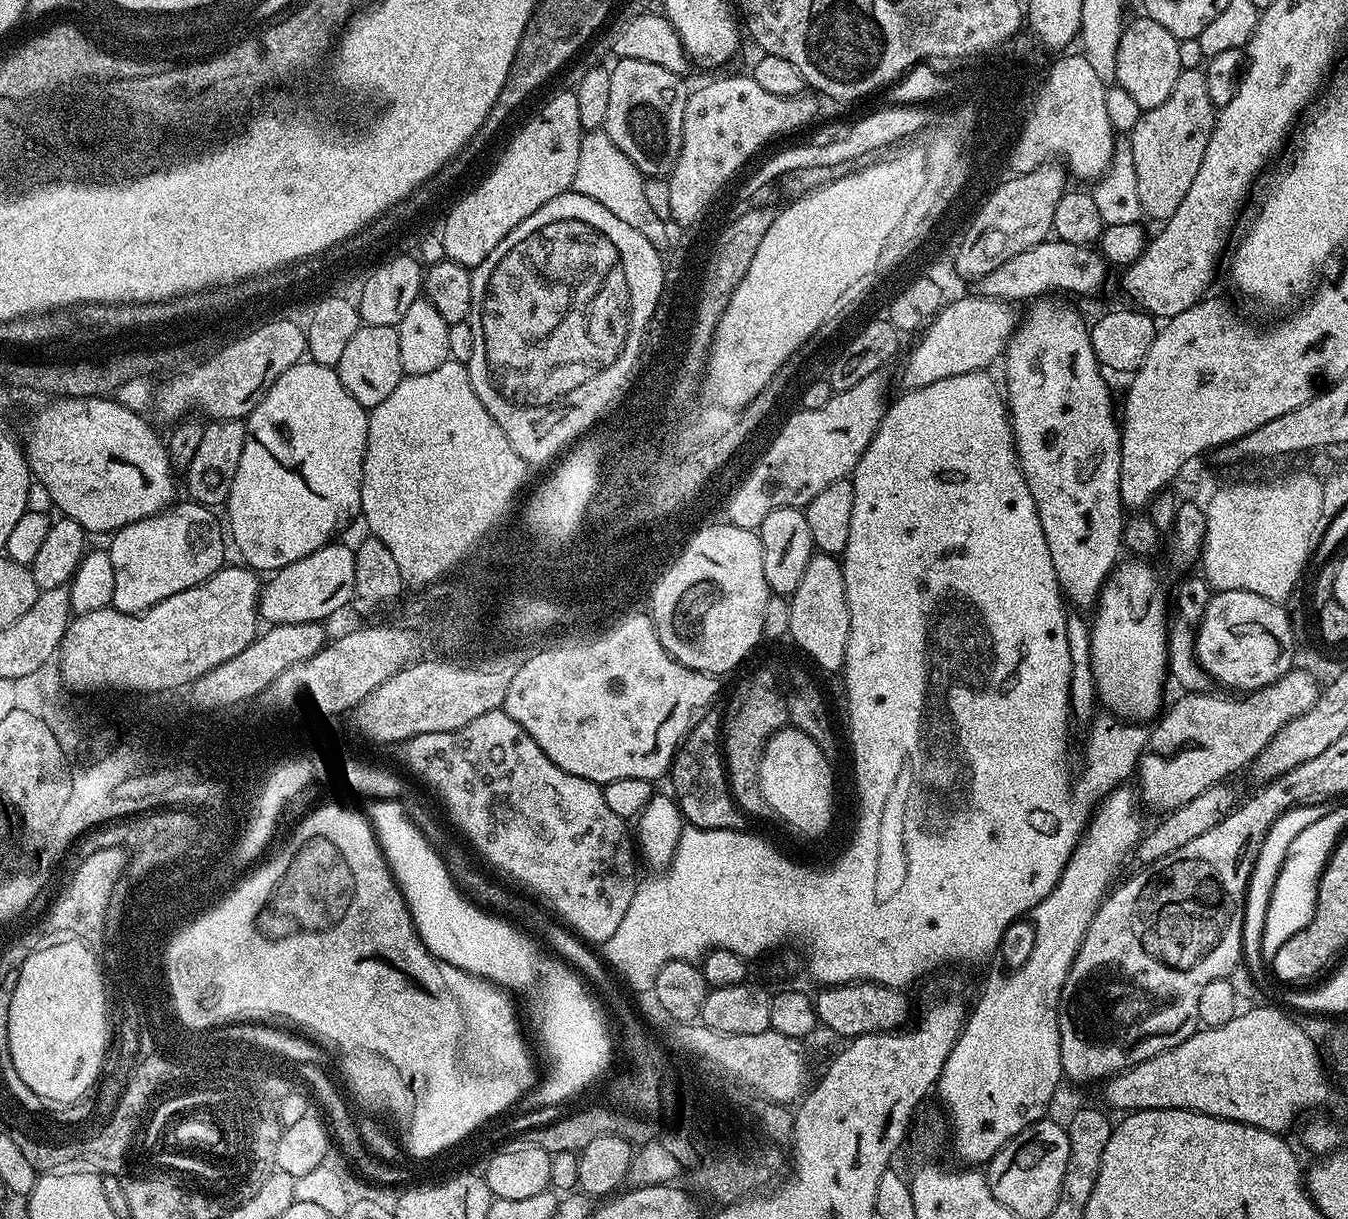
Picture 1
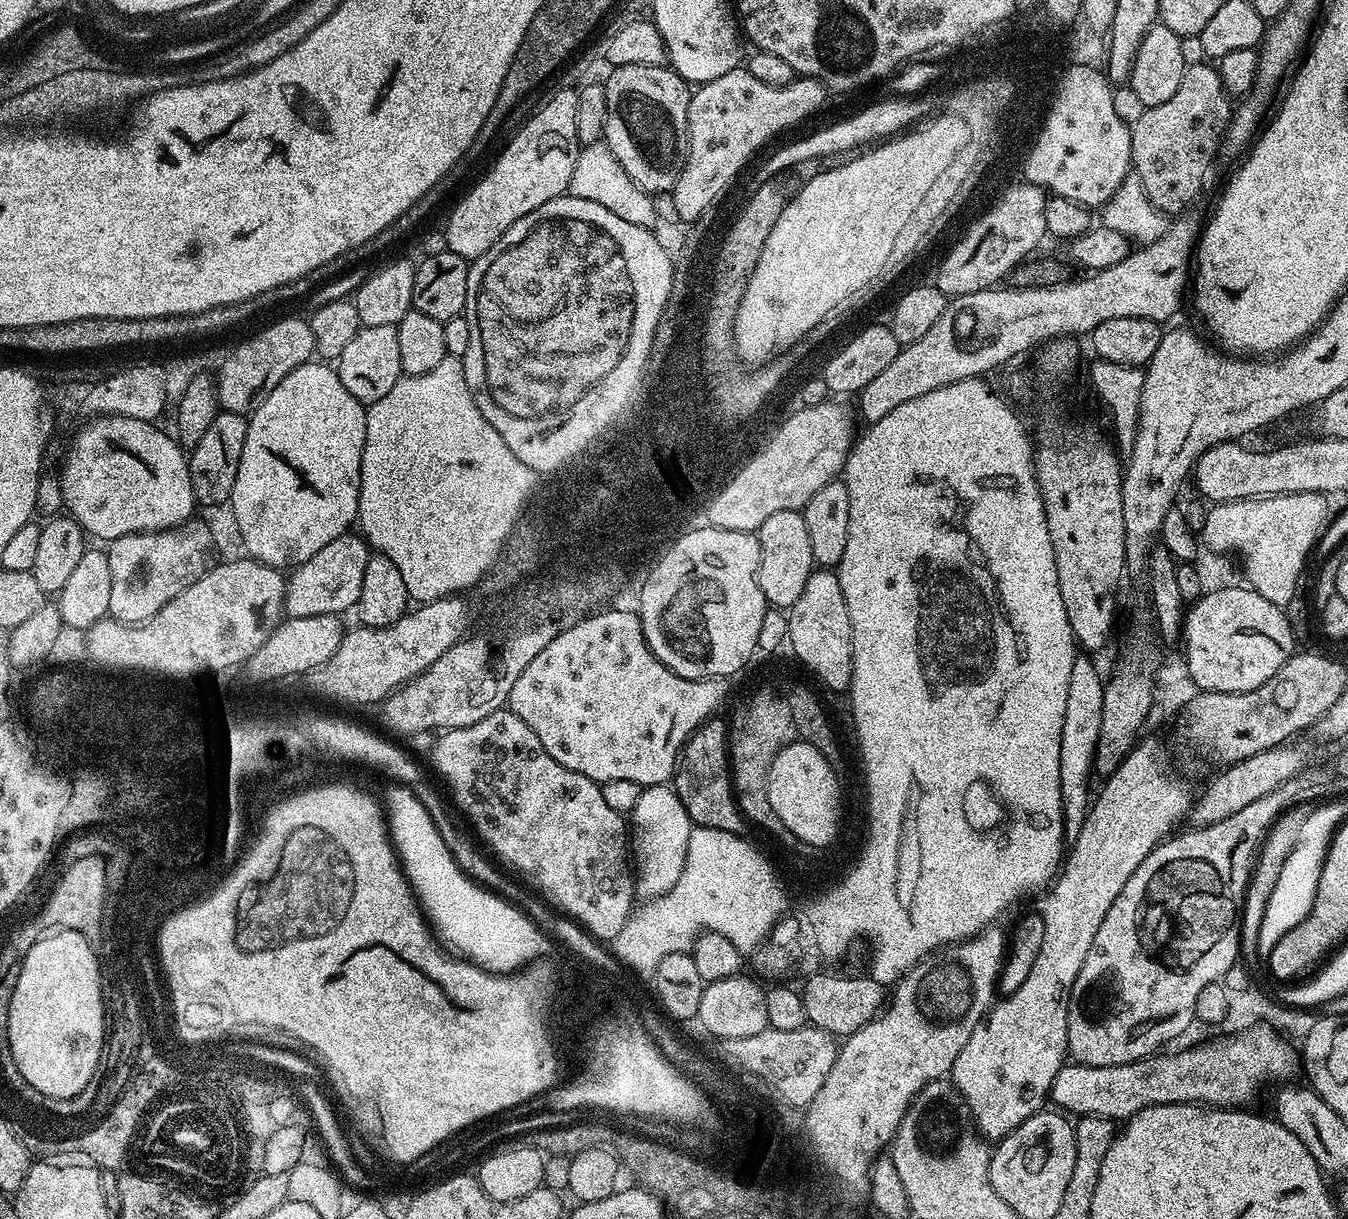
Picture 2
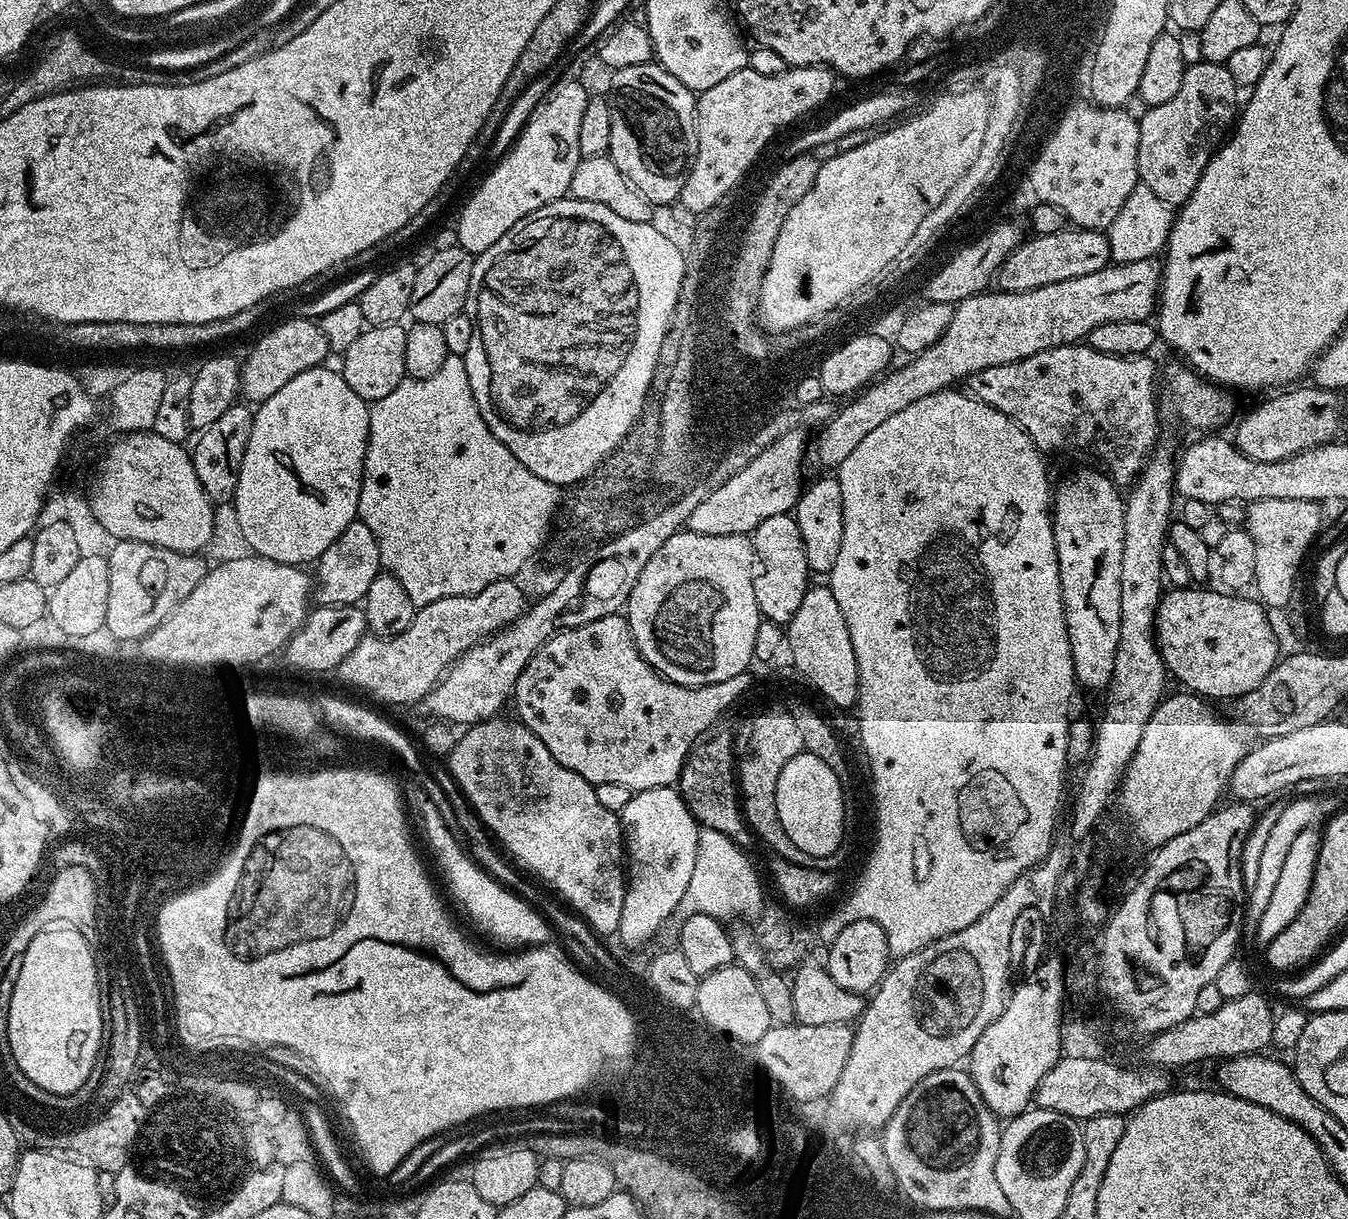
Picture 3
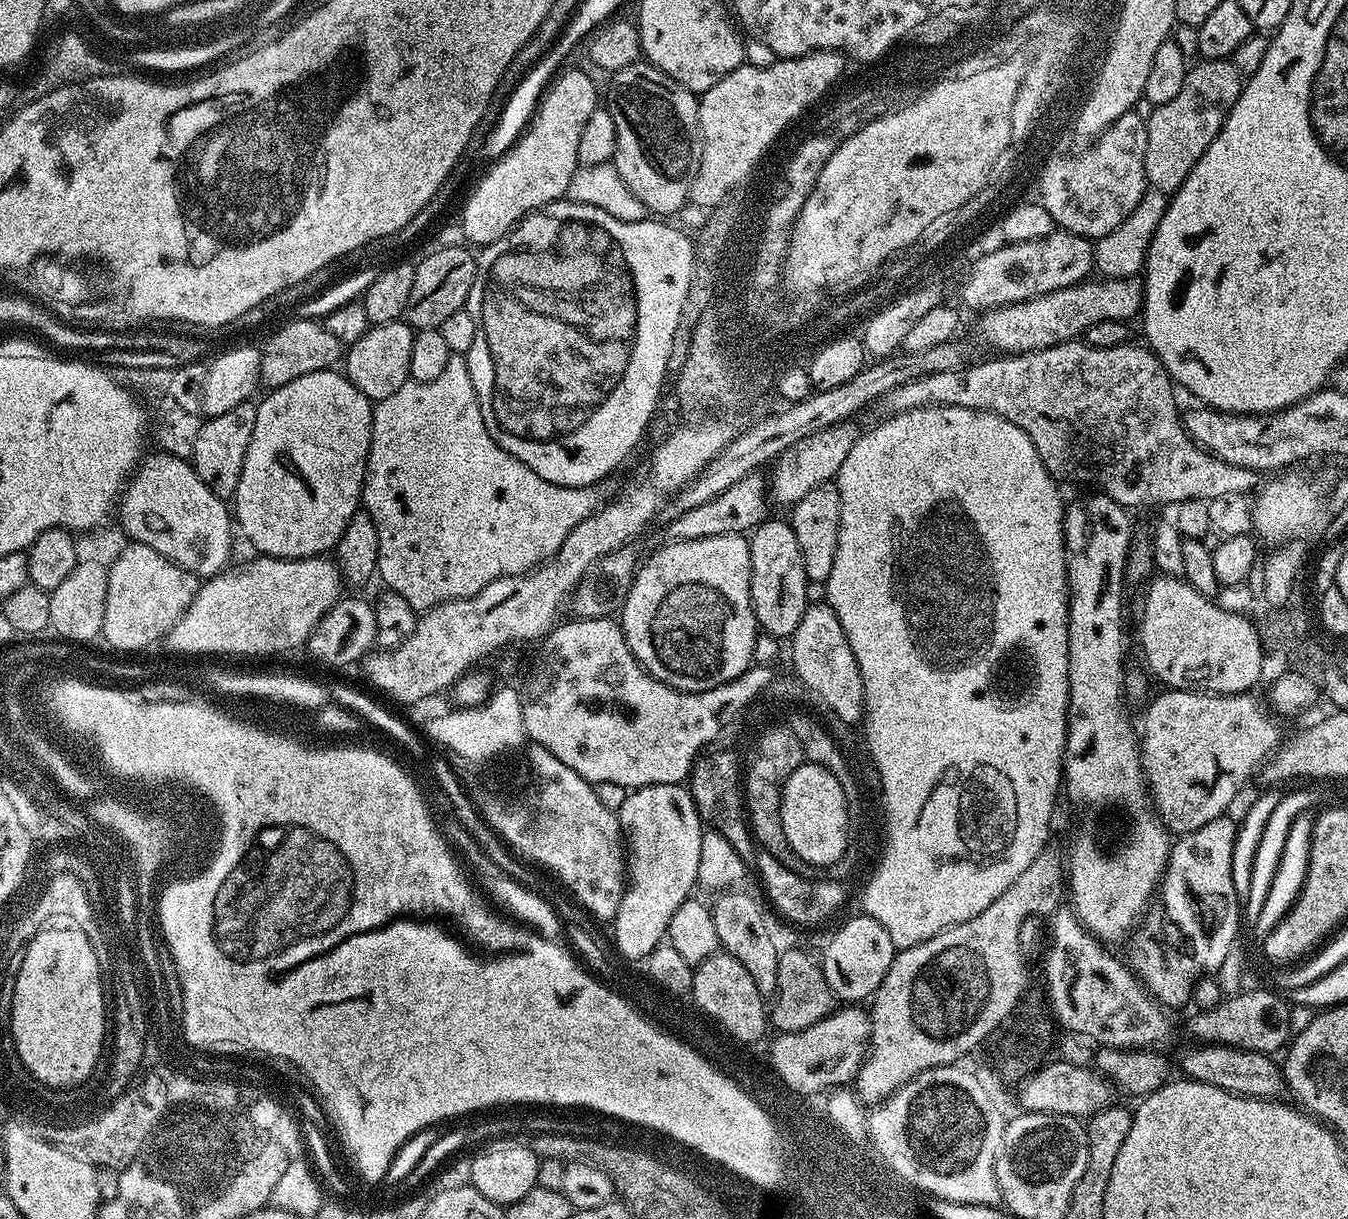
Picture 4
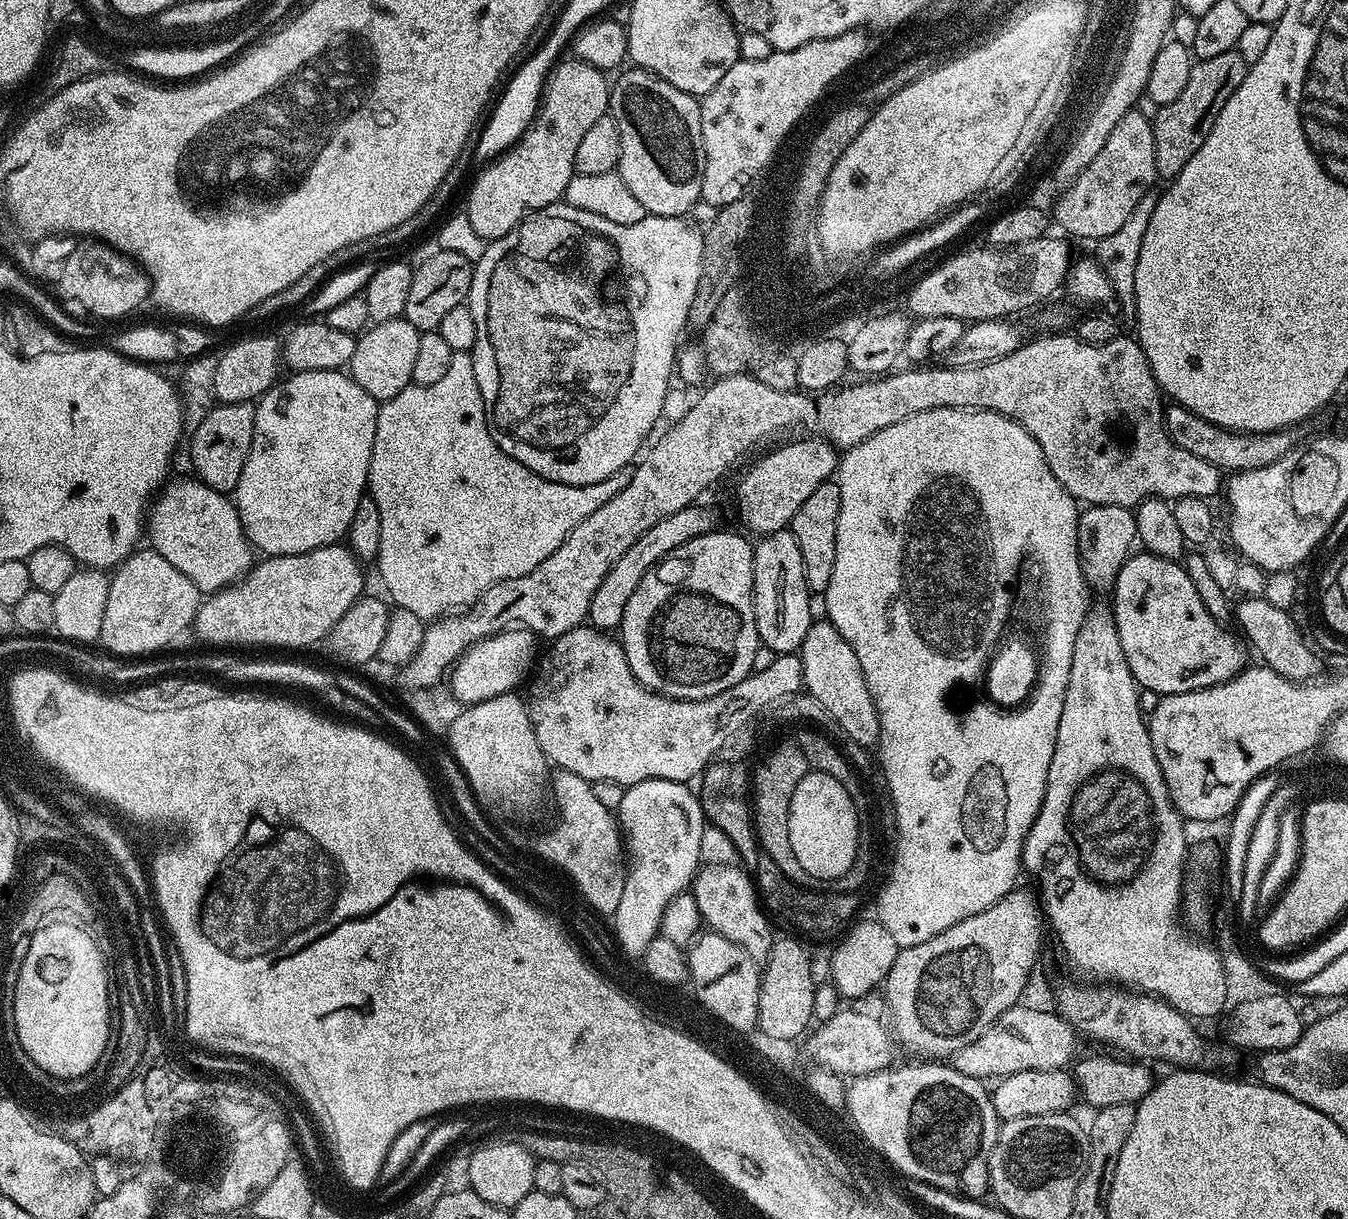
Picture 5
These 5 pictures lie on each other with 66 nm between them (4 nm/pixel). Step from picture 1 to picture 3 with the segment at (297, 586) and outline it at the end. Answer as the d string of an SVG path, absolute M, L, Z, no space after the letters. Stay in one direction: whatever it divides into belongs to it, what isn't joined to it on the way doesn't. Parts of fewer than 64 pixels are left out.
M359 518L352 520L350 526L346 526L343 534L320 555L314 571L316 571L316 576L314 572L314 600L317 605L359 605L363 601L364 595L370 590L370 582L374 582L374 578L379 576L382 571L378 542L374 538L374 534L370 534L370 526L366 526Z

